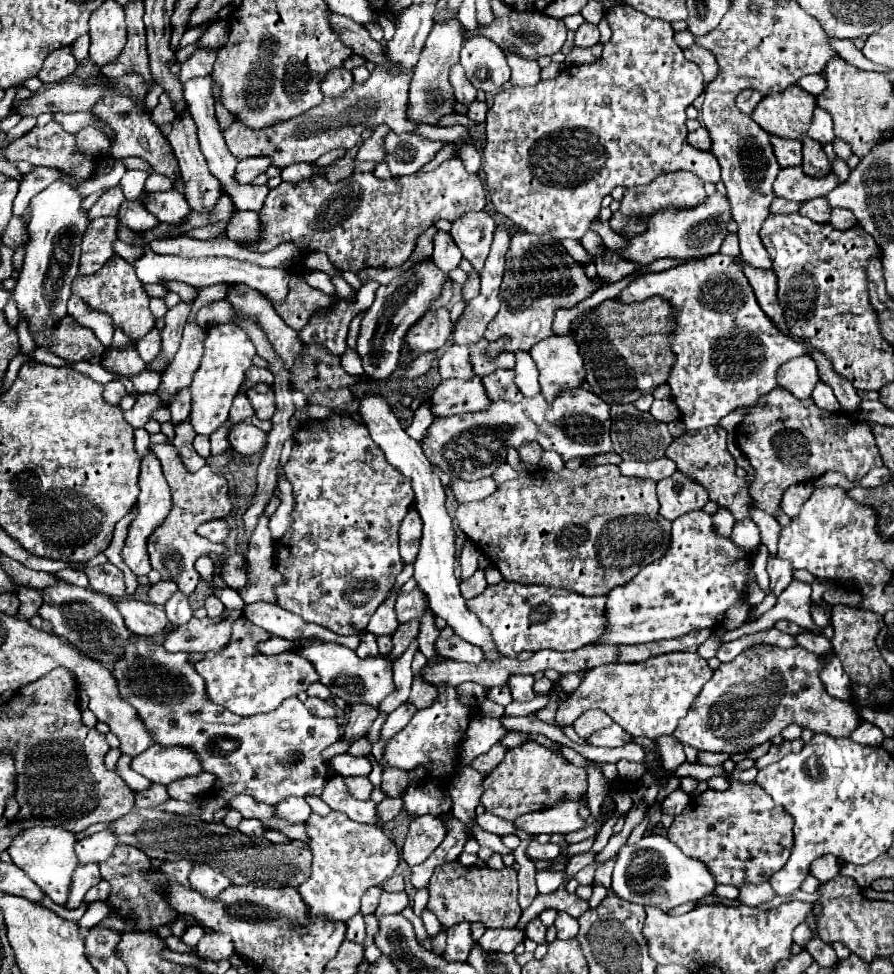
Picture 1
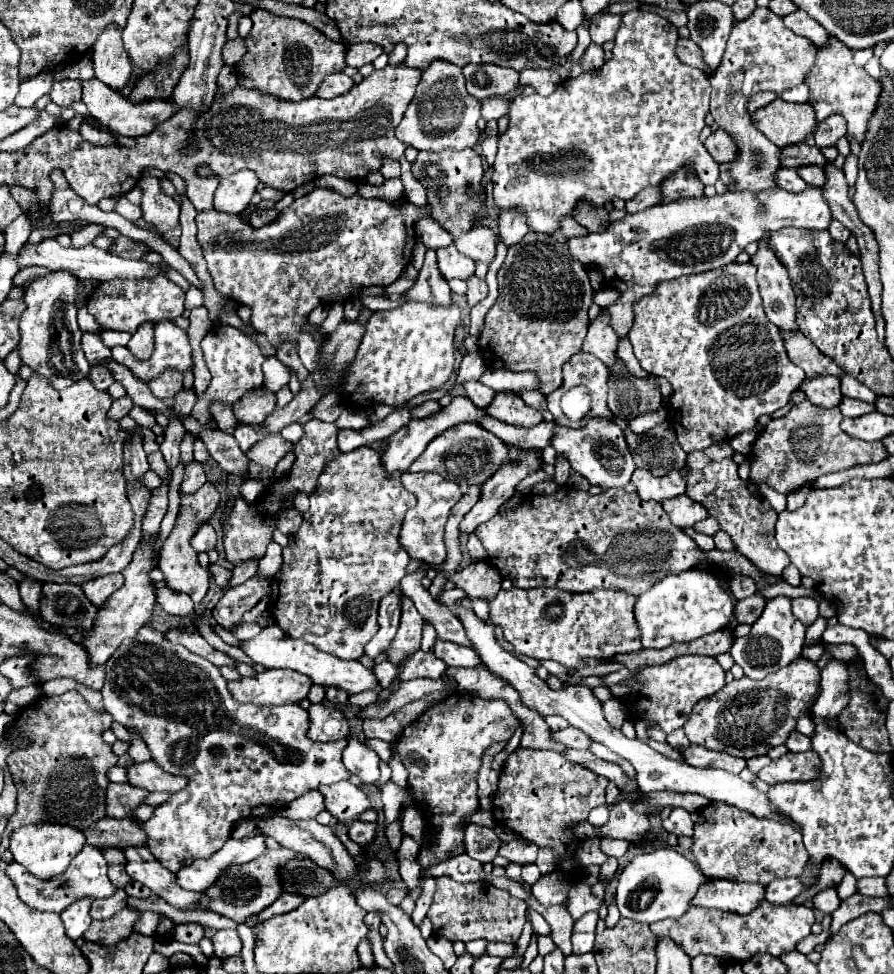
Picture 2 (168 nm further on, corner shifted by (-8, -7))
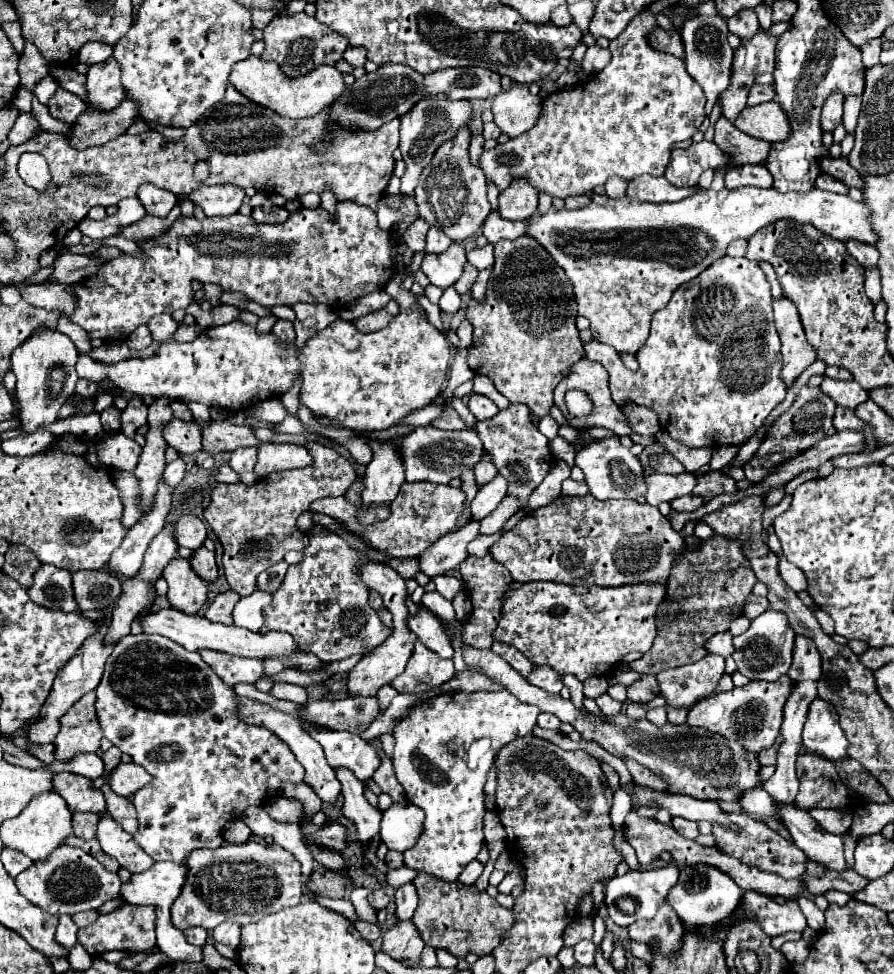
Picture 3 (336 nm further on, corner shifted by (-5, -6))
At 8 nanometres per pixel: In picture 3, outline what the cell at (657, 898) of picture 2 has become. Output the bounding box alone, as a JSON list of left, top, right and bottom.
[605,863,679,927]

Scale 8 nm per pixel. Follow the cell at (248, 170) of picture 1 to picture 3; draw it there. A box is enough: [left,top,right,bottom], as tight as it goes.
[189,183,245,217]

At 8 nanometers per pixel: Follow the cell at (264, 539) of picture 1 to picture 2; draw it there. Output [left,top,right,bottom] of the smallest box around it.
[212,576,270,640]

